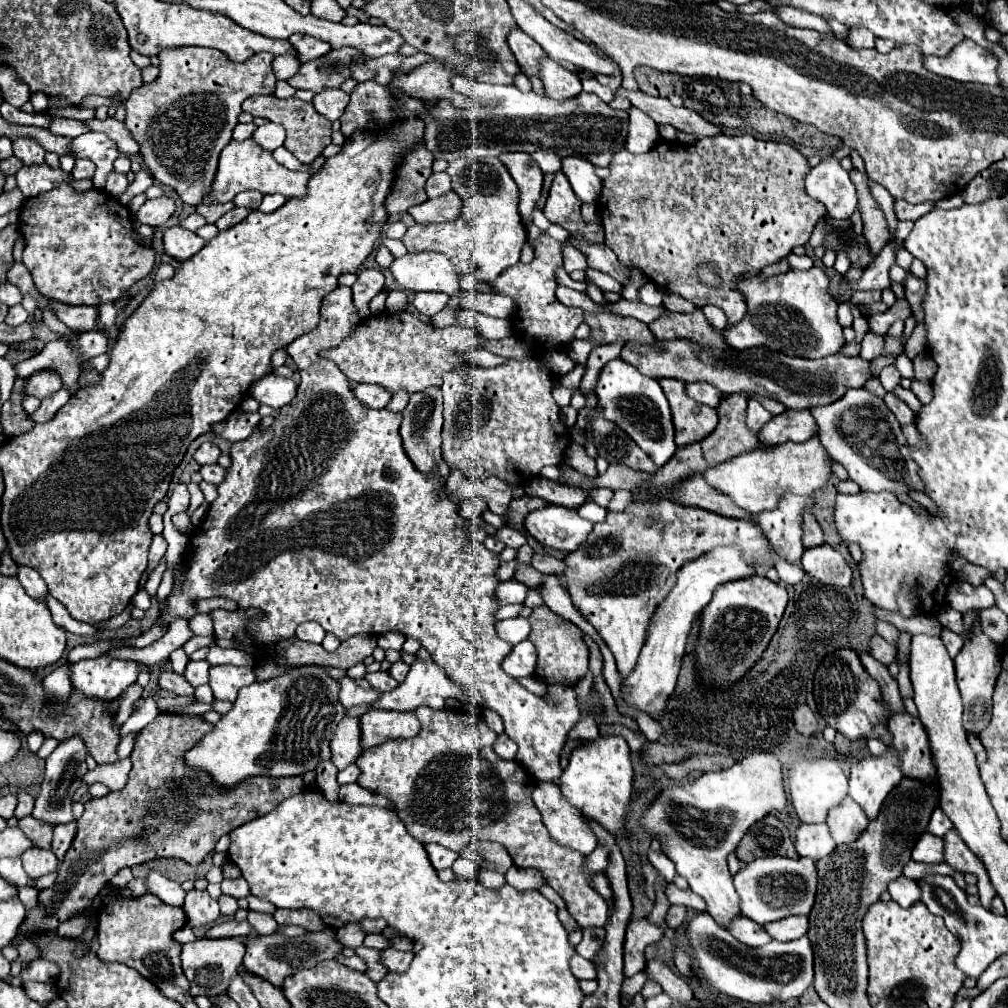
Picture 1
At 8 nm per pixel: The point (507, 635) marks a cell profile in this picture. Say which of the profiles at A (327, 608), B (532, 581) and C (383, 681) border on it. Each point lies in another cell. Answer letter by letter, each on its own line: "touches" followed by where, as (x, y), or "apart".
A: touches (500, 637)
B: apart
C: apart

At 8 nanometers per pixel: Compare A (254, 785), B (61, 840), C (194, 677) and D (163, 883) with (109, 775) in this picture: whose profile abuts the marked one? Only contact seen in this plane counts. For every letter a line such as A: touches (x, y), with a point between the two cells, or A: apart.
A: touches (127, 778)
B: apart
C: apart
D: apart

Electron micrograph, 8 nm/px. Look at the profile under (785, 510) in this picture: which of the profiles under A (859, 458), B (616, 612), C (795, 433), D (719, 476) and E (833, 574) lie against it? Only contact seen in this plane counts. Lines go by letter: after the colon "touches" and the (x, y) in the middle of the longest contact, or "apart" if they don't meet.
A: apart
B: touches (766, 537)
C: apart
D: touches (779, 501)
E: touches (801, 557)

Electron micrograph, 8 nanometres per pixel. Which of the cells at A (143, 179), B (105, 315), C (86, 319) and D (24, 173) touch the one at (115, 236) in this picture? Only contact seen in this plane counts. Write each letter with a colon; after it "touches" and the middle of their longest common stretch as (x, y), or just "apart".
A: touches (121, 202)
B: touches (105, 302)
C: touches (70, 304)
D: touches (57, 186)

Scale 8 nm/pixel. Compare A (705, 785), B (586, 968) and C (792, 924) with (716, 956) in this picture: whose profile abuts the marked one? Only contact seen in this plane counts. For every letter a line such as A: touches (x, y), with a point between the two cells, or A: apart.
A: touches (715, 922)
B: apart
C: touches (789, 940)

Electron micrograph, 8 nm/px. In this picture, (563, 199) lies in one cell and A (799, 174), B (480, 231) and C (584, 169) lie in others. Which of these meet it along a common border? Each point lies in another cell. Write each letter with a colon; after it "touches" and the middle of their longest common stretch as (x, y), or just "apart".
A: touches (603, 232)
B: apart
C: touches (571, 186)

